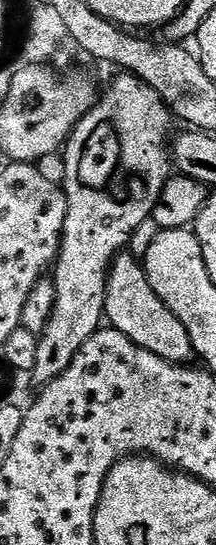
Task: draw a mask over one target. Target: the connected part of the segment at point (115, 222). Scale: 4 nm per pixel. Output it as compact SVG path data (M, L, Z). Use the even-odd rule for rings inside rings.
M117 75L109 86L104 86L93 110L73 129L73 134L63 146L65 153L65 181L63 188L67 199L67 215L63 223L61 250L51 269L51 279L55 283L55 311L44 333L37 338L39 351L35 354L35 367L31 380L37 387L59 379L67 367L79 355L83 343L91 339L105 321L105 288L109 278L109 268L114 258L132 242L144 221L153 216L155 203L171 176L171 114L163 99L150 85L145 85L138 77Z

